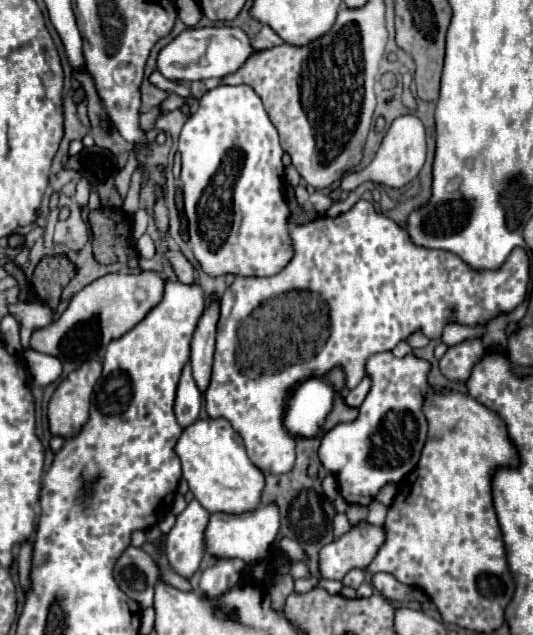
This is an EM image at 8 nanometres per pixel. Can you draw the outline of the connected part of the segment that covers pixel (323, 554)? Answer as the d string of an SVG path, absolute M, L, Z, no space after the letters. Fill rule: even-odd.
M360 521L346 535L320 549L320 573L324 579L342 579L354 567L366 567L384 545L384 527Z

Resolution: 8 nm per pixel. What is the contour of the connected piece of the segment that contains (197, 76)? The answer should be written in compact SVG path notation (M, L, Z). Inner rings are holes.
M202 27L202 29L186 29L182 31L172 43L168 43L160 55L158 55L158 71L170 79L170 81L200 81L200 79L210 79L210 77L226 77L236 73L252 55L256 49L252 47L252 39L240 29L240 27Z

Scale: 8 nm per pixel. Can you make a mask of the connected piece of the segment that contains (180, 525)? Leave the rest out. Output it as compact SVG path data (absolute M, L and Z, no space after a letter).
M194 499L188 507L176 517L176 525L168 533L166 555L170 567L184 575L186 579L200 567L204 547L204 531L208 525L210 513Z

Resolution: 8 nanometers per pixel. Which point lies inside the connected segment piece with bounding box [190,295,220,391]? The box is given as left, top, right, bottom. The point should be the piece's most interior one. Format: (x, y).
(202, 348)

